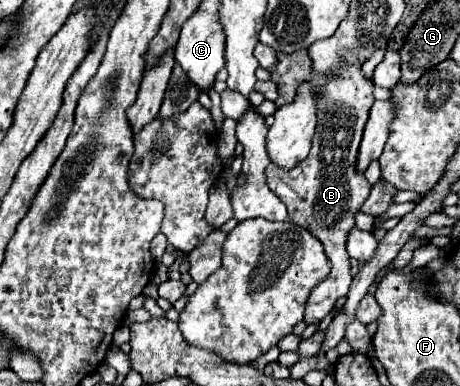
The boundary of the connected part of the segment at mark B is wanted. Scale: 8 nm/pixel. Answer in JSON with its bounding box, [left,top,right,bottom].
[268,49,374,323]

